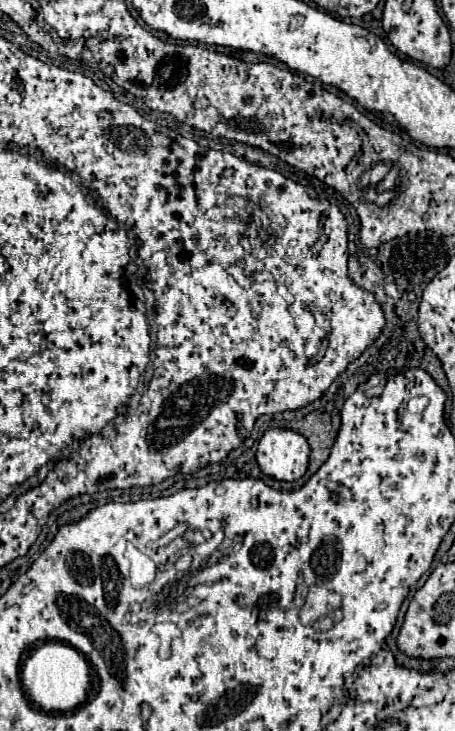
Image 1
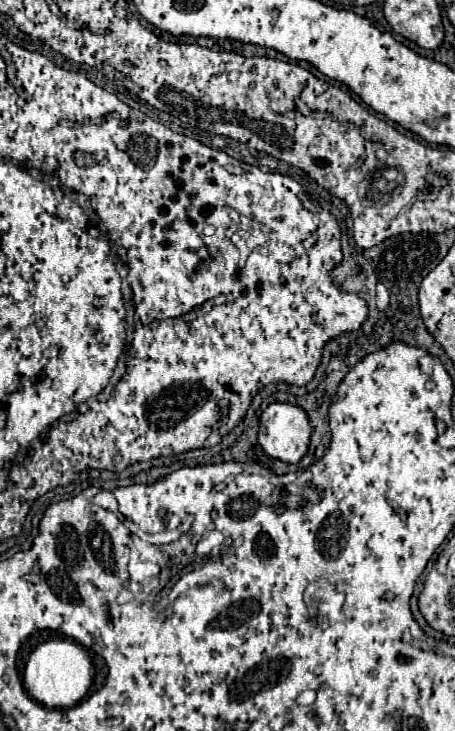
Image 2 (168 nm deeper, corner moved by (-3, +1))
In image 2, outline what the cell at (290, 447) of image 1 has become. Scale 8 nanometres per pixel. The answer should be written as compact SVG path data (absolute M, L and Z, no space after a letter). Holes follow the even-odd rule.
M271 404L261 414L259 444L275 460L297 464L309 448L311 426L305 412L291 404Z

